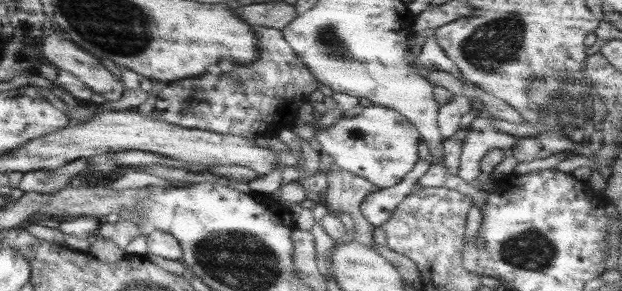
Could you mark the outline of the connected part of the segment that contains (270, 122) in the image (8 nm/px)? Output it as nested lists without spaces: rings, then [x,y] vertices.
[[[252,26],[252,32],[256,36],[258,48],[258,55],[252,63],[238,66],[234,75],[228,73],[221,74],[220,78],[206,78],[206,74],[202,74],[198,78],[184,78],[178,82],[170,82],[166,88],[158,92],[156,98],[152,96],[156,104],[150,117],[173,126],[231,135],[252,141],[259,137],[274,137],[280,130],[289,129],[293,119],[297,117],[299,107],[308,102],[307,98],[317,88],[318,82],[284,40],[281,30]]]

